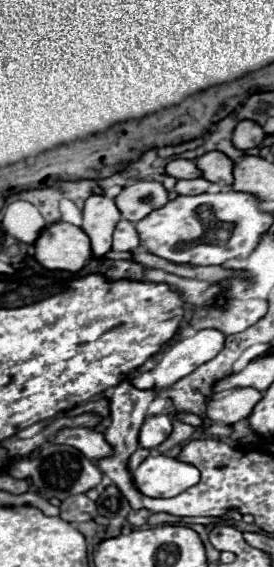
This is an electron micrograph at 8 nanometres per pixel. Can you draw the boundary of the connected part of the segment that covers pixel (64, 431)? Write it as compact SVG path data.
M61 428L55 438L55 444L71 444L79 448L89 460L99 460L111 454L111 446L105 442L103 432L93 428Z

